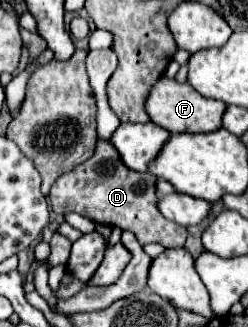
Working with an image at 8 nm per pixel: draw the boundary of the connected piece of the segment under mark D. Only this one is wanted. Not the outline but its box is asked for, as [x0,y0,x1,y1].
[48,139,188,247]

